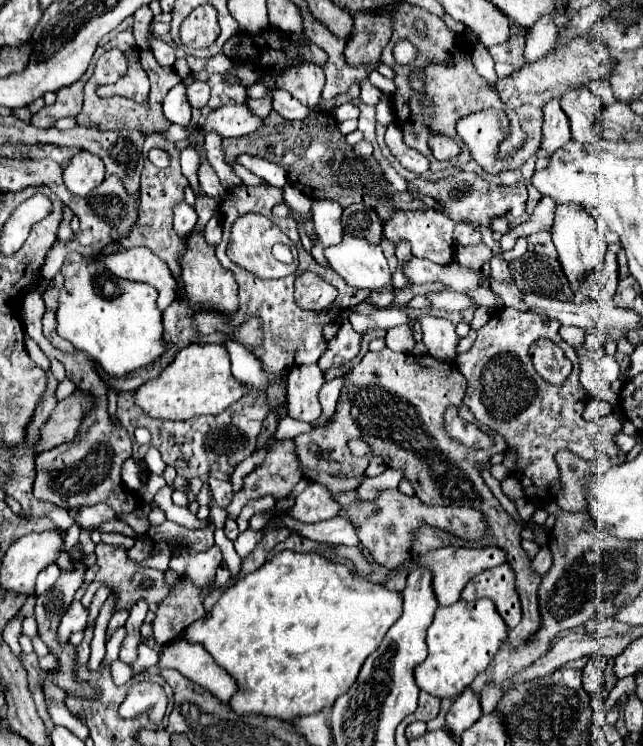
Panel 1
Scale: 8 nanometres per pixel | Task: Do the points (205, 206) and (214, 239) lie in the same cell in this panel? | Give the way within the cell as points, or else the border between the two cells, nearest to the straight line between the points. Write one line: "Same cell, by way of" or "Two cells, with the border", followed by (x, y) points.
Two cells, with the border (203, 232), (209, 220), (212, 217), (217, 216), (219, 214)

